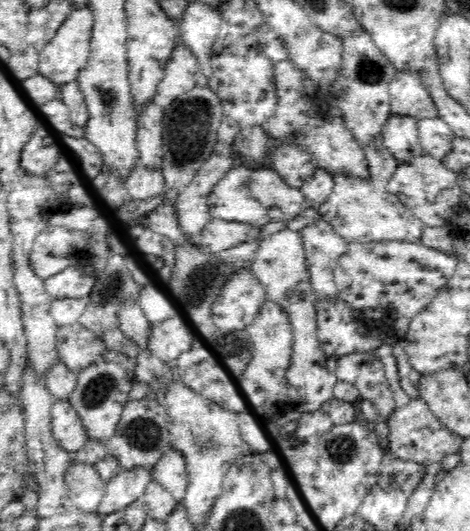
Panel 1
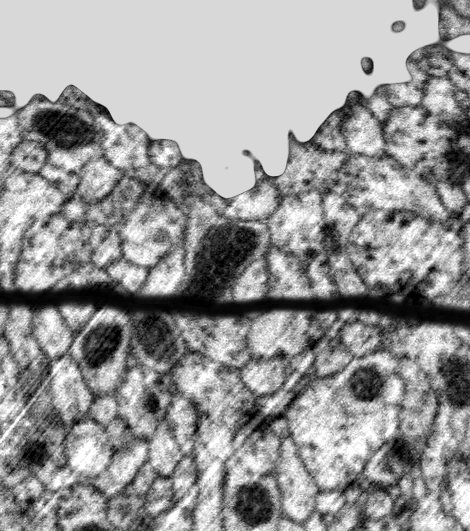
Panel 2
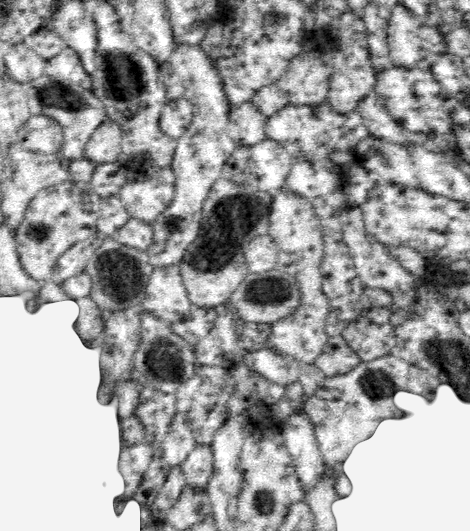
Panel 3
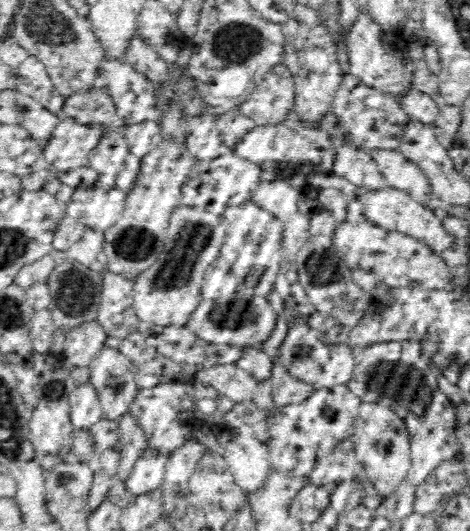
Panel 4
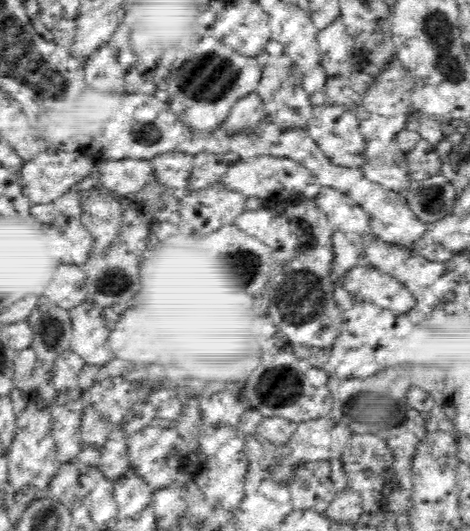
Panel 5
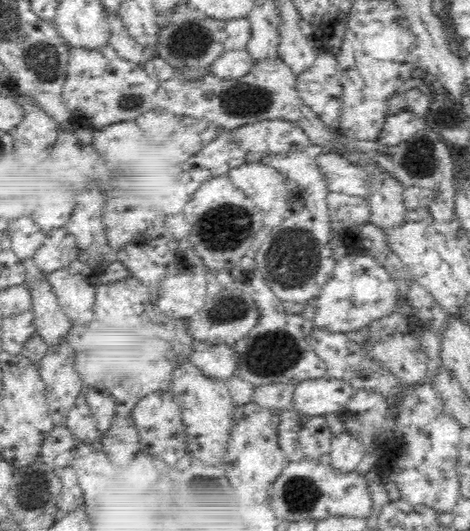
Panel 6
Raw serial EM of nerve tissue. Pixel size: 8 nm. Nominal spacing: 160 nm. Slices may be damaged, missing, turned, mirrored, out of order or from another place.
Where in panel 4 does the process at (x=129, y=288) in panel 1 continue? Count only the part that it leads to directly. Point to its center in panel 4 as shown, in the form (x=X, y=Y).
(x=76, y=291)

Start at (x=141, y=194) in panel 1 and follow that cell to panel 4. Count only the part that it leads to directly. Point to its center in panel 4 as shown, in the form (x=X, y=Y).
(x=143, y=138)

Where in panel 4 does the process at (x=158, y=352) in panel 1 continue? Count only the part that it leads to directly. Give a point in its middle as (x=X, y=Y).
(x=115, y=314)

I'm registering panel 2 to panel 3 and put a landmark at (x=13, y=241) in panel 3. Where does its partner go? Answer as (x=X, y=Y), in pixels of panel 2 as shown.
(x=4, y=271)

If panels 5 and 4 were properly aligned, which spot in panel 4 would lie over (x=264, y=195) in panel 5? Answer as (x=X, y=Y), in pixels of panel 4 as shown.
(x=289, y=161)

